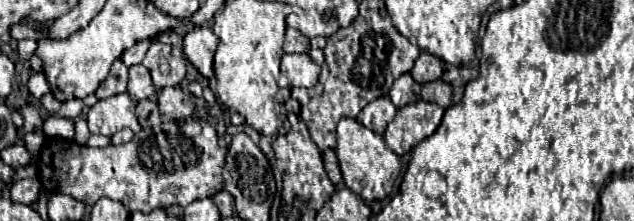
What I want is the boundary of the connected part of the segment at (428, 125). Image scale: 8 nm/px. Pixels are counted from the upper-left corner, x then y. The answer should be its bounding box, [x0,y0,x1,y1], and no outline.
[384,101,444,155]

